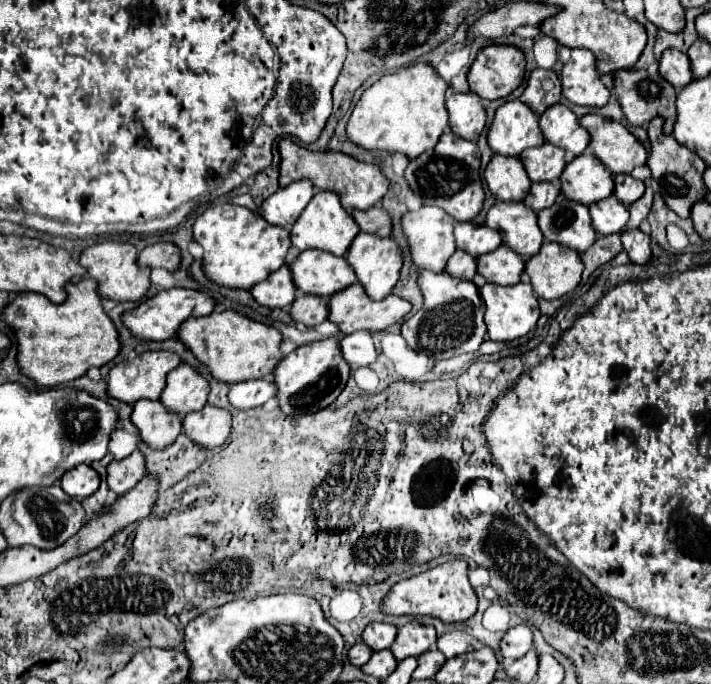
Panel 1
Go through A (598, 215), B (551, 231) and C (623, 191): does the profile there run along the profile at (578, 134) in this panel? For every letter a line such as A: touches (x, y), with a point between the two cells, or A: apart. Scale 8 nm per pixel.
A: apart
B: apart
C: apart

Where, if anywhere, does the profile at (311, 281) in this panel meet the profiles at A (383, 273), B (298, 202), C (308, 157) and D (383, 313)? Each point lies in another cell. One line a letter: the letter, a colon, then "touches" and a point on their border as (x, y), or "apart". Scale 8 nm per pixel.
A: touches (351, 267)
B: apart
C: apart
D: touches (343, 289)

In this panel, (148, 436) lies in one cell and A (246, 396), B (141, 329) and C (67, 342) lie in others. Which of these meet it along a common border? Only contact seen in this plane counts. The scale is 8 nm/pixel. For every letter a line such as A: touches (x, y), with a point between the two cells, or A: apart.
A: apart
B: apart
C: apart

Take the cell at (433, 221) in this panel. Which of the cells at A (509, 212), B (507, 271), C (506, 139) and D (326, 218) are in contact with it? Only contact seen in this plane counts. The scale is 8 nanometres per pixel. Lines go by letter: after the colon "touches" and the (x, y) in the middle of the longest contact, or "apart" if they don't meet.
A: apart
B: apart
C: apart
D: apart

